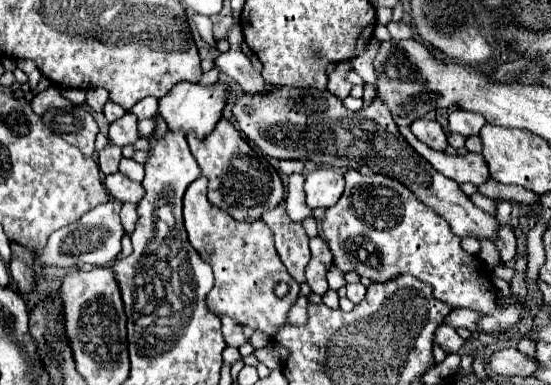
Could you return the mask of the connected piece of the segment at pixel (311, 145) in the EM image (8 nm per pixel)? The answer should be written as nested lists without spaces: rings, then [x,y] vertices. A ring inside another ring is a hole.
[[[273,86],[271,94],[241,96],[233,106],[233,116],[237,118],[241,132],[267,156],[279,160],[315,162],[335,168],[369,166],[377,174],[387,174],[403,182],[423,204],[439,212],[459,238],[497,238],[497,218],[477,208],[469,196],[459,190],[457,182],[443,178],[425,158],[421,158],[401,136],[389,110],[377,98],[367,108],[351,112],[331,92],[321,92],[315,88]]]

